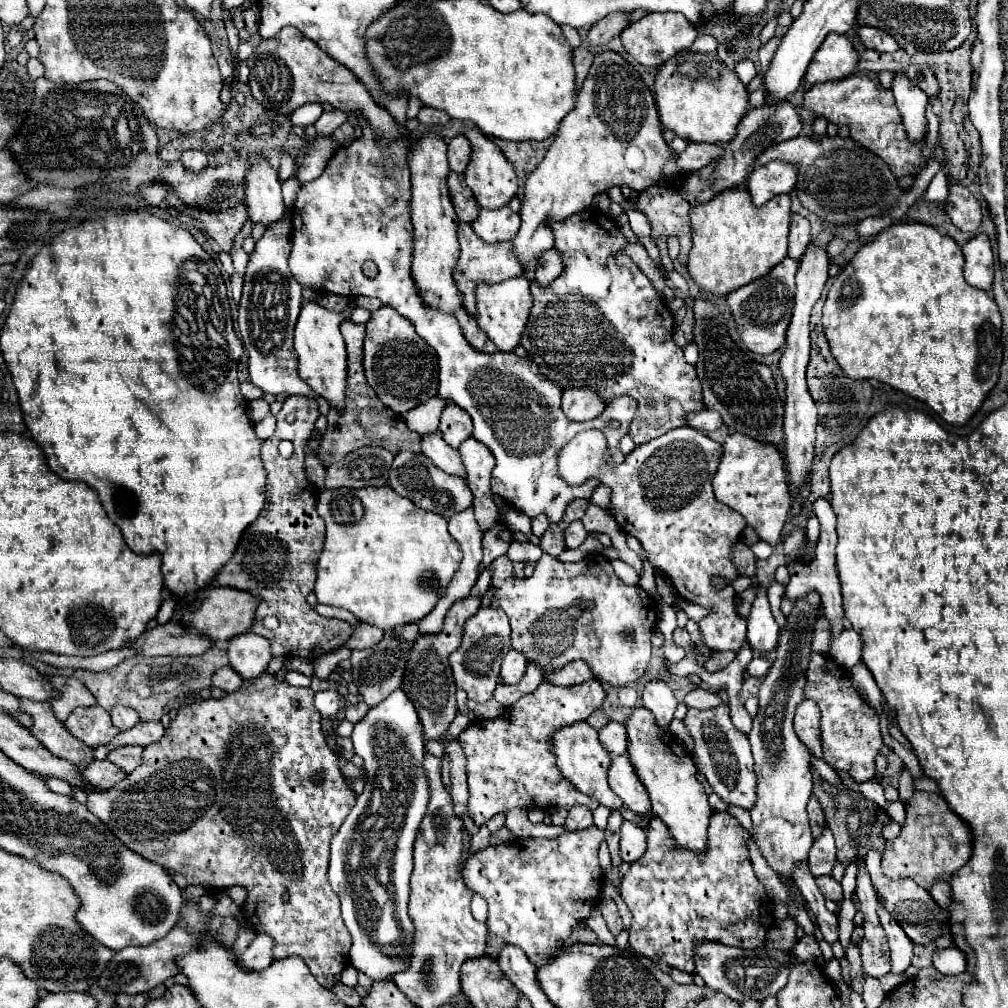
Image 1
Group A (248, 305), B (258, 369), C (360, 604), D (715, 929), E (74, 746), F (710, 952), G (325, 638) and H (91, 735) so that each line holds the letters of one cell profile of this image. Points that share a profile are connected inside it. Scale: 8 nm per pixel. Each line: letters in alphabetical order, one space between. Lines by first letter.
A B
C
D
E
F
G
H

